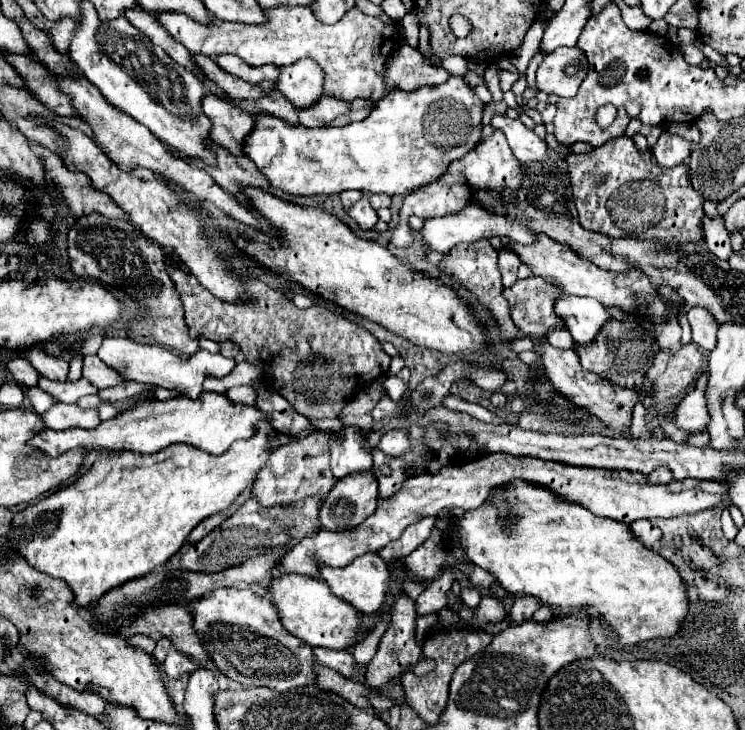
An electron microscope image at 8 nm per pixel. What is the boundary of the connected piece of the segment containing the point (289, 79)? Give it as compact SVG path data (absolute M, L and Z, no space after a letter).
M299 60L281 68L277 90L281 90L299 110L313 106L323 96L325 72L313 60Z

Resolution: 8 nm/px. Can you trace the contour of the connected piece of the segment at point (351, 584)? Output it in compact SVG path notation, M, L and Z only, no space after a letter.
M369 552L347 564L345 568L331 568L331 566L319 566L319 578L331 588L331 592L351 604L361 614L377 614L381 610L381 604L385 602L385 596L389 594L389 570L385 562Z

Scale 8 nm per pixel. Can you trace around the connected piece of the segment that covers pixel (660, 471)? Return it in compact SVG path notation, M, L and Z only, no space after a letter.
M657 468L649 474L649 482L655 482L655 484L667 484L671 480L673 480L673 474L667 468Z

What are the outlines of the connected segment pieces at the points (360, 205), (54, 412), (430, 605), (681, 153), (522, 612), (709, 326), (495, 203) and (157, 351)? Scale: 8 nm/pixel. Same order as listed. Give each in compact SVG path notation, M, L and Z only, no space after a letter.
M361 198L353 208L349 208L347 214L357 222L357 226L361 230L371 230L375 226L375 222L379 220L377 212L371 208L369 200L365 200L365 198Z
M57 402L47 412L43 412L41 420L51 430L65 430L65 428L71 428L71 426L95 428L97 424L101 423L101 418L99 418L96 409L69 406L69 404L63 404L63 402Z
M447 568L445 572L441 572L441 576L437 576L437 580L429 584L429 588L417 598L419 616L439 612L441 608L447 606L447 592L451 590L453 580L455 580L455 570Z
M663 132L659 136L659 140L655 142L655 146L651 148L655 160L659 166L663 168L673 168L677 164L687 164L689 162L689 152L691 152L691 144L679 136L671 136L667 132Z
M521 596L511 606L509 622L523 624L523 622L531 620L531 616L535 614L535 610L539 610L539 608L541 608L541 602L537 598L533 598L533 596Z
M693 306L687 312L687 320L691 324L693 330L693 342L697 346L701 346L703 350L711 352L717 346L717 328L719 324L715 324L715 318L709 316L709 312L705 312L705 308L701 306Z
M495 130L495 134L491 138L477 144L477 148L471 150L467 156L449 164L449 170L445 172L445 176L441 176L441 180L437 180L425 188L419 188L417 192L411 192L405 198L405 202L401 206L401 214L399 214L401 220L399 220L397 228L393 230L391 244L397 248L407 248L413 244L413 234L409 228L409 216L413 216L413 214L423 220L435 218L435 216L445 216L445 214L459 212L461 208L465 208L473 200L485 208L491 208L497 214L503 214L501 192L503 190L515 192L517 186L521 186L519 160L513 156L513 152L505 140L505 134Z
M105 338L97 356L107 366L119 370L129 380L143 382L149 386L163 386L163 388L175 390L187 398L199 398L199 394L203 392L203 382L207 378L225 378L235 368L235 360L225 358L221 354L211 354L207 350L199 350L193 356L181 356L163 346L139 344L131 338Z

